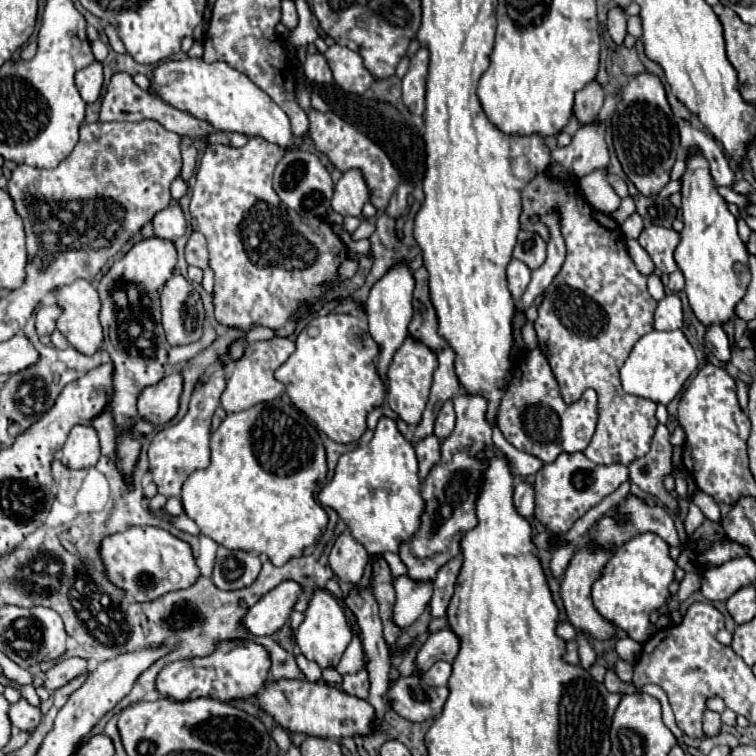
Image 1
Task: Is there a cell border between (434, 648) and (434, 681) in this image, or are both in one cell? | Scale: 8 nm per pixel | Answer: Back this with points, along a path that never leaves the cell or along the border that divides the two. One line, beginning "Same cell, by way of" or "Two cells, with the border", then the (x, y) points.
Two cells, with the border (422, 674), (425, 674), (431, 668), (431, 665), (434, 665), (439, 661), (446, 661), (447, 663), (452, 664)

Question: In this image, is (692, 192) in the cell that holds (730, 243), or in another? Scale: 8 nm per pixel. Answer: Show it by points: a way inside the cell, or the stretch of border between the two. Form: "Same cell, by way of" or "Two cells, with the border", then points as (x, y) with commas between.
Same cell, by way of (700, 238)

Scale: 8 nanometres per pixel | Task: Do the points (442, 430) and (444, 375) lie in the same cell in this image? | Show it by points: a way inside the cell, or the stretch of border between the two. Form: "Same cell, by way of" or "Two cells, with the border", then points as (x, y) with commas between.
Two cells, with the border (434, 432), (435, 419), (437, 418), (437, 413), (439, 412), (439, 409), (443, 406), (443, 403), (445, 401), (452, 399)

